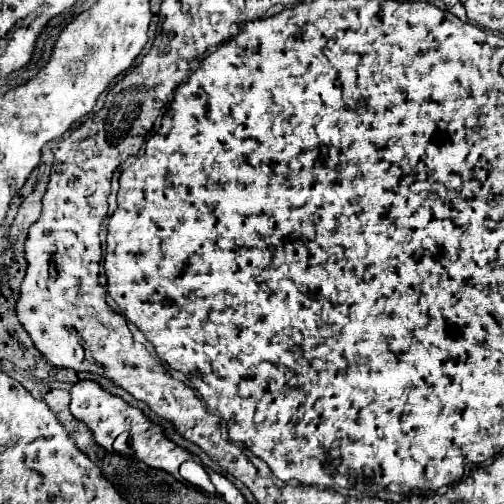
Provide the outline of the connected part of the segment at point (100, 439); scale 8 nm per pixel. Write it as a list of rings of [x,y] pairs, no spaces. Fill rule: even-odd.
[[[82,379],[82,381],[76,381],[74,387],[72,387],[72,401],[70,401],[70,411],[72,415],[76,415],[76,419],[80,419],[82,423],[88,425],[88,429],[92,431],[94,439],[98,445],[102,445],[104,449],[112,451],[112,443],[114,439],[128,431],[130,433],[130,445],[134,447],[136,451],[136,457],[140,461],[144,461],[146,465],[150,467],[156,467],[156,469],[164,469],[168,473],[172,473],[176,479],[182,481],[180,473],[178,473],[178,467],[184,463],[184,461],[190,461],[194,459],[196,455],[192,455],[190,451],[182,449],[180,445],[176,445],[174,441],[170,441],[164,431],[160,429],[160,425],[152,423],[140,409],[134,409],[132,405],[128,405],[124,399],[104,391],[96,381],[90,381],[90,379]]]

